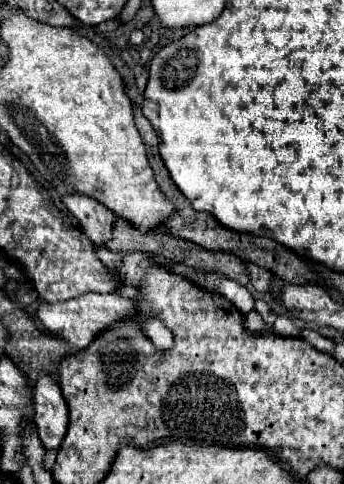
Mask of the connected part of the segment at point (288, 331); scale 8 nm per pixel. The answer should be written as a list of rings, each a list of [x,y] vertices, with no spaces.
[[[277,316],[275,324],[273,324],[273,332],[279,334],[279,336],[299,336],[297,326],[295,326],[293,320],[287,318],[287,316]]]

